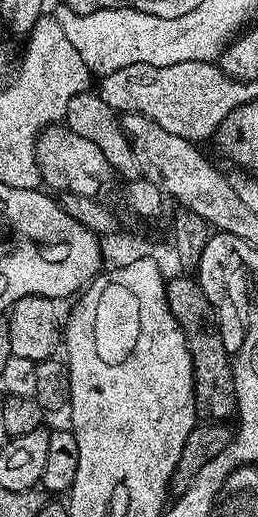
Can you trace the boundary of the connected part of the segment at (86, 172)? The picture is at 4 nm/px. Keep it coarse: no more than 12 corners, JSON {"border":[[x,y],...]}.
{"border":[[62,123],[38,137],[42,185],[97,198],[116,177],[89,139]]}

